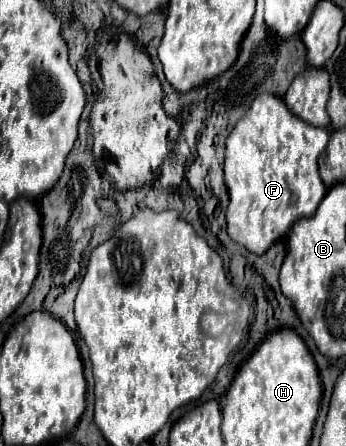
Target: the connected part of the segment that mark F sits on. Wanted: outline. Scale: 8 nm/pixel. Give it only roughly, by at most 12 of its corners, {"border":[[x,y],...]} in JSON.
{"border":[[257,96],[225,144],[227,232],[253,254],[313,216],[329,128]]}

